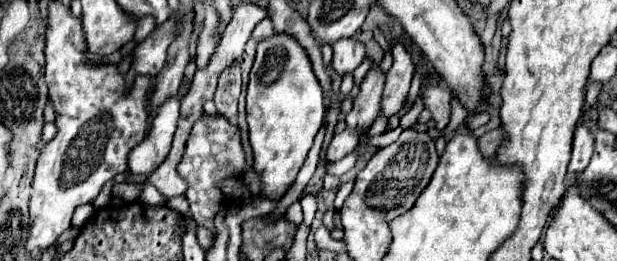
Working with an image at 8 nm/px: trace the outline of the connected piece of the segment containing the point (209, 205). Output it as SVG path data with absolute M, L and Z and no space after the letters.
M204 113L196 121L196 125L194 125L190 137L188 137L184 157L178 165L178 173L188 181L186 199L188 199L188 205L190 205L190 217L194 219L196 225L204 225L204 227L214 231L214 223L212 223L214 215L218 213L220 205L224 203L224 193L216 187L216 183L220 179L226 179L226 177L242 175L244 163L246 163L246 159L244 159L238 127L228 123L220 115L208 117Z

